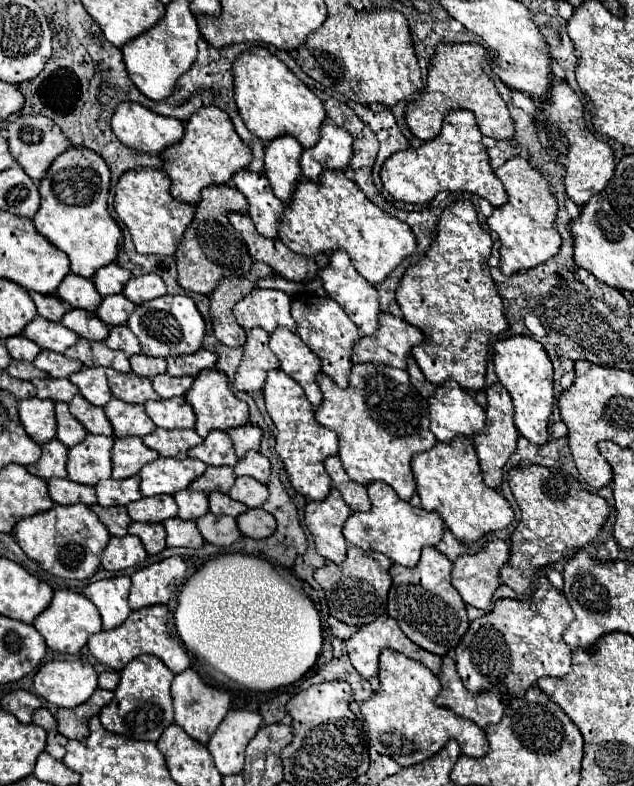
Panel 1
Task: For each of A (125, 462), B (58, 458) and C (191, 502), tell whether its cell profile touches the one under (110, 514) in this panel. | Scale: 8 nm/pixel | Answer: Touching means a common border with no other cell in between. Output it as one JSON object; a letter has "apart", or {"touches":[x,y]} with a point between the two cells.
{"A":"apart","B":"apart","C":"apart"}

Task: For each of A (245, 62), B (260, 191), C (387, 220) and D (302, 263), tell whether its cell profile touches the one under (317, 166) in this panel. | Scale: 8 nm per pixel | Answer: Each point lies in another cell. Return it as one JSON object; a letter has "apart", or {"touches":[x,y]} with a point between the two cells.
{"A":{"touches":[318,135]},"B":"apart","C":{"touches":[321,174]},"D":"apart"}

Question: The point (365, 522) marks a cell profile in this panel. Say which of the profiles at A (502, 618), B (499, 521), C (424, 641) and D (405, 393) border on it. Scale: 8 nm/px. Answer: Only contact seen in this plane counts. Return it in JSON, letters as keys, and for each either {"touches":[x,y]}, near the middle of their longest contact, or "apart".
{"A":"apart","B":{"touches":[434,511]},"C":{"touches":[418,560]},"D":{"touches":[390,487]}}

